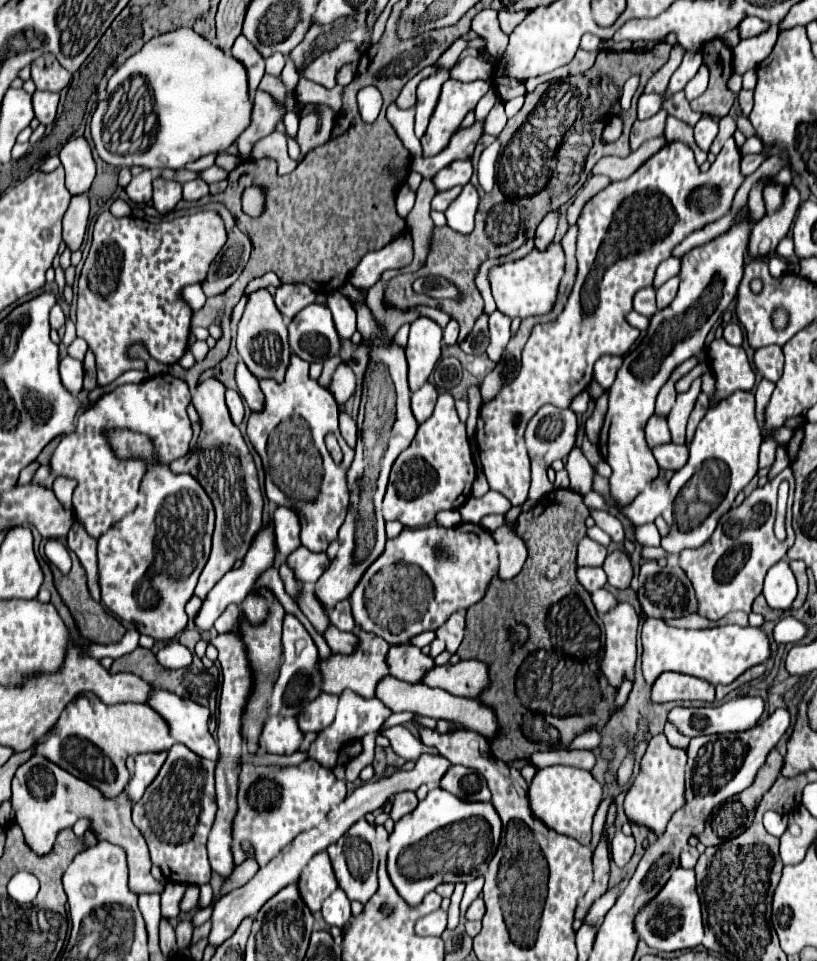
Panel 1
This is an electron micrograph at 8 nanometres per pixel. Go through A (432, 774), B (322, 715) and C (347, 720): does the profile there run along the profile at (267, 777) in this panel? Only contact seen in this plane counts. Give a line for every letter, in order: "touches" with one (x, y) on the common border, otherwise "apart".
A: touches (302, 832)
B: apart
C: touches (320, 764)

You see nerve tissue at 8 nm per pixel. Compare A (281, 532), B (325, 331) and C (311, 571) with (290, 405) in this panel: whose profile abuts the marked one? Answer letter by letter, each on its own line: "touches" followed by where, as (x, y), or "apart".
A: touches (297, 516)
B: touches (300, 358)
C: touches (311, 550)

